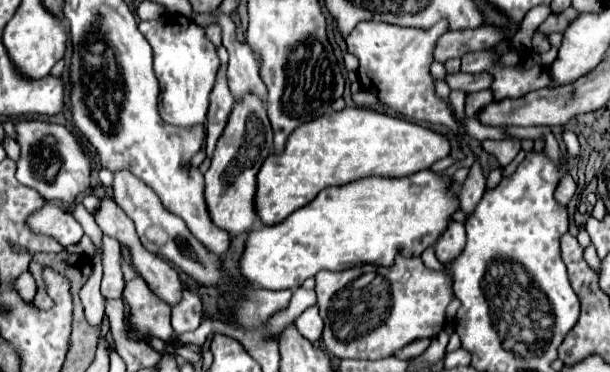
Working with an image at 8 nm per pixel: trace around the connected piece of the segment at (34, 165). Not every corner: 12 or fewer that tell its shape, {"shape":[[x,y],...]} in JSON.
{"shape":[[18,122],[16,178],[72,216],[102,248],[92,214],[76,202],[90,164],[64,126]]}

